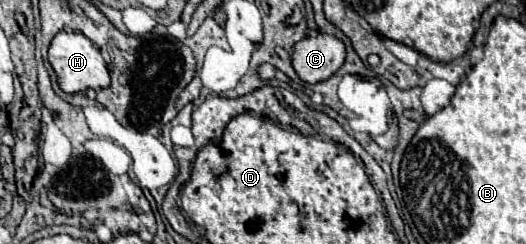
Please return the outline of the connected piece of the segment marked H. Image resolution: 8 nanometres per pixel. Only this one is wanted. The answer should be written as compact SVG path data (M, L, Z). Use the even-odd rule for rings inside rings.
M61 30L49 46L49 64L59 76L59 86L65 92L87 92L89 88L107 88L111 84L109 80L109 68L97 50L97 46L83 36L81 32L65 32Z

